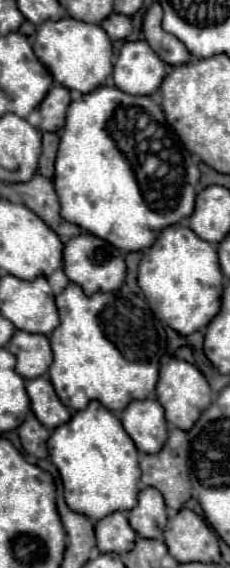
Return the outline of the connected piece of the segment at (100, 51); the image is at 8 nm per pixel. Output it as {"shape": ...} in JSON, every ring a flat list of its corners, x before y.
{"shape":[[62,18,58,22,46,20,38,28,34,52,58,84,82,94,98,88,112,74,112,42,108,34,96,24,86,24,74,18]]}

